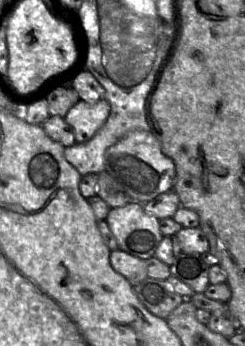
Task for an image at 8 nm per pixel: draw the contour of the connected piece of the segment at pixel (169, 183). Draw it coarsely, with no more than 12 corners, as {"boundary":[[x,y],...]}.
{"boundary":[[152,131],[127,133],[105,171],[134,202],[175,185],[175,163]]}

